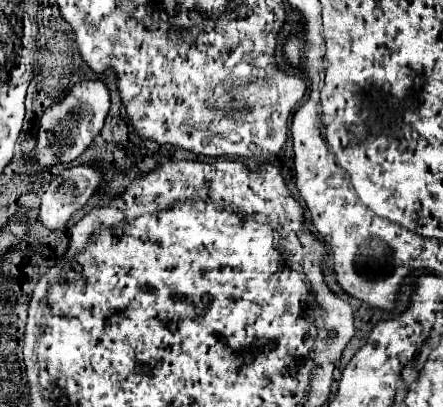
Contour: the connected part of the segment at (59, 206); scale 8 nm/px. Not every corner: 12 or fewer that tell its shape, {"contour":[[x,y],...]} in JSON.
{"contour":[[73,167],[41,197],[39,219],[63,229],[101,183],[97,167]]}

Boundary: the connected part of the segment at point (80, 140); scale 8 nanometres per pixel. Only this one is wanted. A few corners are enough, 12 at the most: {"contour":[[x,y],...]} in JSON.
{"contour":[[81,81],[45,111],[39,165],[77,159],[101,131],[109,91]]}

